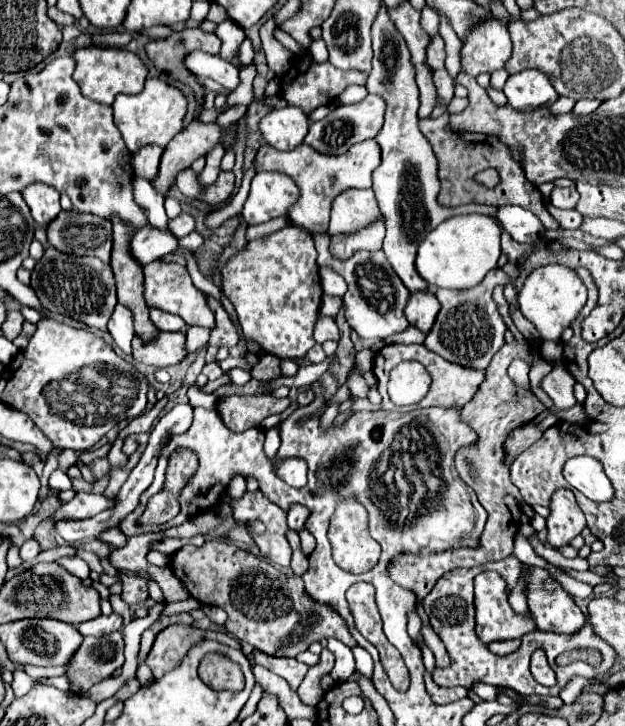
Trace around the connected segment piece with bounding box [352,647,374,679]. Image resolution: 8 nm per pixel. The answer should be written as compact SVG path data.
M362 647L352 649L352 653L358 657L358 661L356 661L356 669L358 669L364 677L372 679L372 669L374 669L374 665L372 665L372 657L370 657L370 653L364 651Z

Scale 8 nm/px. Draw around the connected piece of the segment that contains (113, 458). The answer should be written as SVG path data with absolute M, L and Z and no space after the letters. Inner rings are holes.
M117 438L112 445L112 449L110 449L110 453L108 453L108 463L110 463L110 467L124 467L126 461L128 461L128 457L126 457L124 451L122 451L122 441L123 440Z

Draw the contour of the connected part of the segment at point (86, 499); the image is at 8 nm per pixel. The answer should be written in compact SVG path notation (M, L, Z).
M76 493L76 497L68 503L64 503L54 515L52 521L58 519L86 519L94 517L100 511L112 509L116 505L116 497L106 495L92 495L92 493Z

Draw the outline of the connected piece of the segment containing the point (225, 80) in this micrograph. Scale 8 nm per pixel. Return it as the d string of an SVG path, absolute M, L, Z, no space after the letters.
M192 51L188 57L184 57L184 67L198 79L210 77L224 85L228 91L234 91L240 83L238 79L238 69L230 65L228 61L220 59L218 55L210 55L204 51Z

